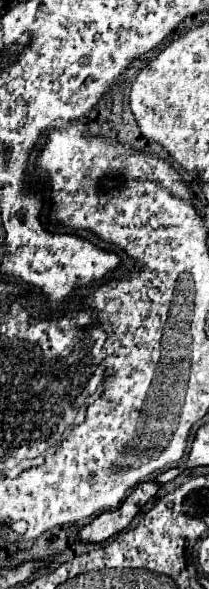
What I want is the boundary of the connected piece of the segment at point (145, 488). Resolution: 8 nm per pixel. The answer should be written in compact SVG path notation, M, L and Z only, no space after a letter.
M155 480L139 484L117 510L103 512L91 524L83 526L79 532L79 538L85 542L103 542L123 532L131 524L131 520L139 514L139 510L145 506L145 502L155 496L157 490L159 490L159 484Z

